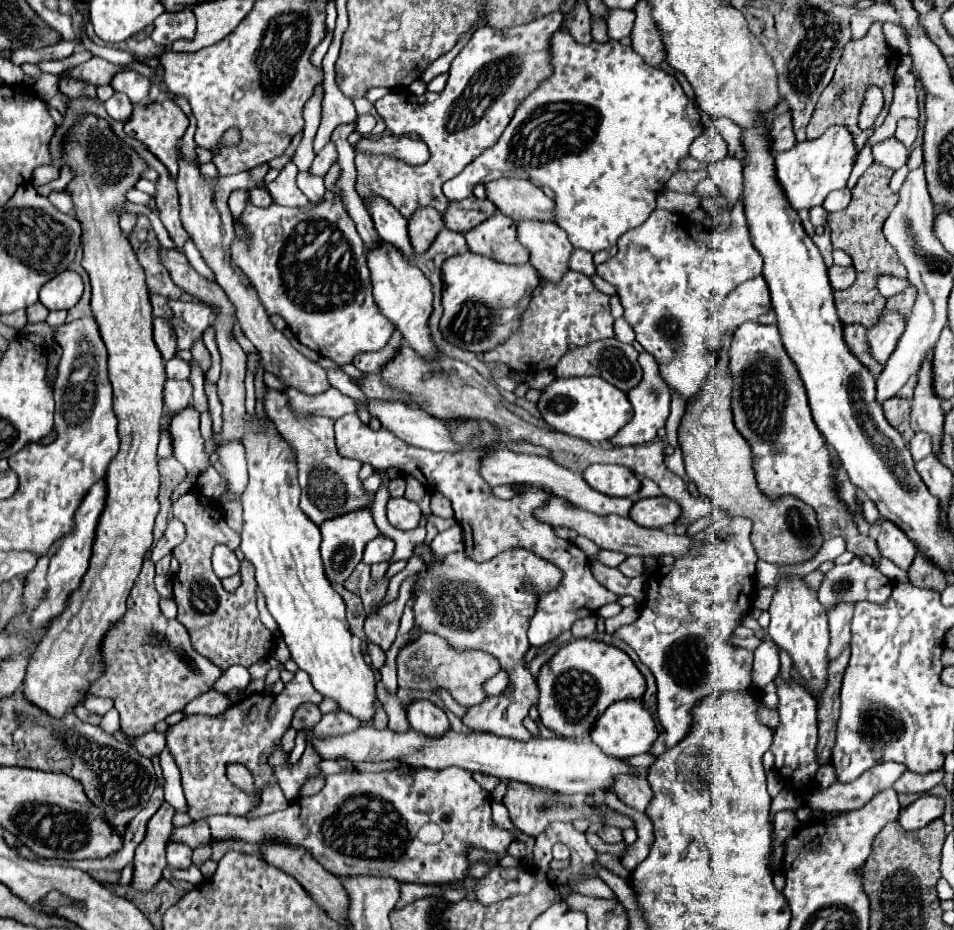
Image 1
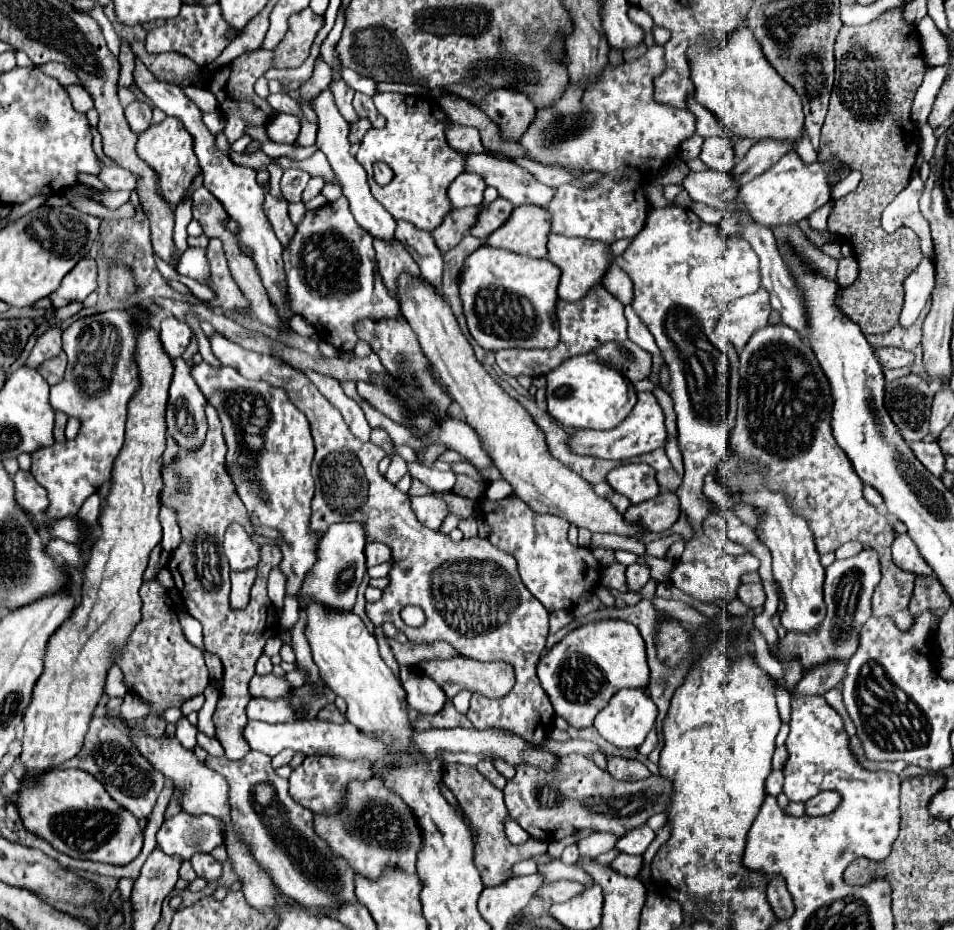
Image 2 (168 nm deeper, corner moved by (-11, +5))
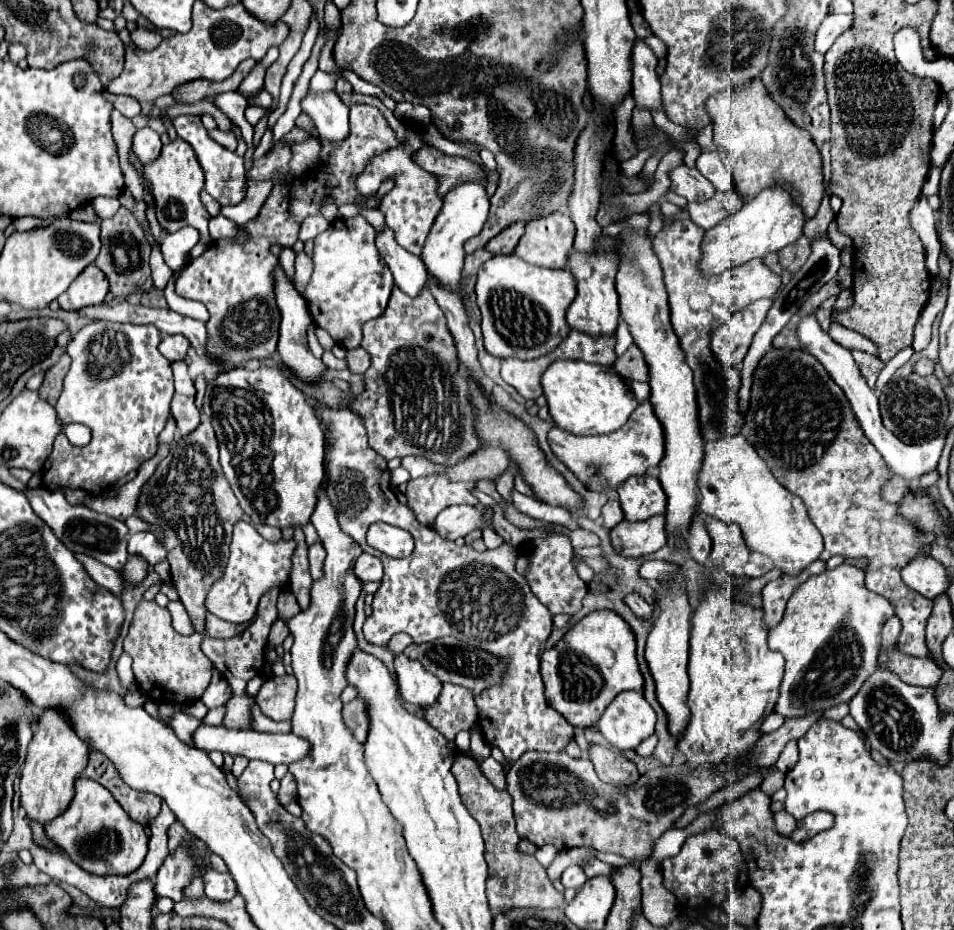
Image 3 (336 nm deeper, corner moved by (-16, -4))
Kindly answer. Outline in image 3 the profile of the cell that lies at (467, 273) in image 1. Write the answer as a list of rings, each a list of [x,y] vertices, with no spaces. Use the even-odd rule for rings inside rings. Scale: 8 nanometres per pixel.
[[[496,255],[480,267],[474,291],[478,297],[478,307],[482,311],[484,347],[490,355],[502,359],[506,357],[538,359],[540,355],[548,355],[550,351],[554,351],[570,333],[564,315],[568,305],[576,297],[576,281],[568,269],[546,269],[546,267],[530,265],[516,255]]]

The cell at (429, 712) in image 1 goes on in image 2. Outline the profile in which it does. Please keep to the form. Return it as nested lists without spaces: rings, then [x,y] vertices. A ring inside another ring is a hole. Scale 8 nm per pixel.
[[[399,666],[399,680],[407,692],[411,708],[423,714],[437,714],[445,704],[443,690],[423,672],[409,666]]]

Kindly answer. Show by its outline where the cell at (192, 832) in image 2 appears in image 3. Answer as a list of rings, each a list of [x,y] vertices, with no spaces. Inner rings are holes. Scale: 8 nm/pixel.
[[[188,841],[180,843],[180,847],[172,855],[168,855],[158,869],[154,885],[156,895],[182,901],[184,891],[192,883],[192,879],[206,869],[210,869],[210,855],[196,855]]]

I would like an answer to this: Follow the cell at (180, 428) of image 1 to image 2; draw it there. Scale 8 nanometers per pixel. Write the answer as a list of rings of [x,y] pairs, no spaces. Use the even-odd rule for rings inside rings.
[[[181,356],[173,358],[173,380],[171,380],[171,386],[169,386],[169,400],[167,400],[165,422],[167,422],[167,432],[175,438],[175,442],[181,448],[195,450],[205,440],[205,432],[207,432],[205,406],[207,406],[207,400],[201,394],[199,386],[195,384],[193,376],[191,376],[191,366]]]

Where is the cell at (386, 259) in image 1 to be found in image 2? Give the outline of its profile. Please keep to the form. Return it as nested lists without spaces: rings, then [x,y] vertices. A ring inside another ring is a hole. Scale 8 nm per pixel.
[[[403,274],[399,278],[399,298],[403,316],[417,334],[425,356],[433,364],[433,370],[451,398],[461,406],[465,422],[479,434],[483,450],[487,450],[491,462],[513,486],[515,496],[527,502],[535,512],[561,516],[575,526],[589,528],[591,532],[611,532],[621,536],[645,532],[643,528],[629,524],[611,506],[611,502],[607,502],[607,498],[599,498],[593,492],[589,482],[549,454],[541,428],[533,422],[531,414],[487,374],[481,362],[477,362],[473,348],[461,334],[447,300],[439,296],[433,286],[421,278]]]

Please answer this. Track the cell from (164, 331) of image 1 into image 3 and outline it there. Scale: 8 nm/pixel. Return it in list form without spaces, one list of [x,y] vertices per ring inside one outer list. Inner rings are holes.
[[[170,335],[170,337],[164,337],[162,343],[160,343],[160,353],[172,363],[172,361],[180,361],[186,357],[190,349],[190,343],[188,339],[184,339],[182,335]]]

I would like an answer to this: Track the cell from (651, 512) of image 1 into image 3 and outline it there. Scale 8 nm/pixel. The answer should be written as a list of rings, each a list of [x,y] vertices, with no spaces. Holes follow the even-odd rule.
[[[656,515],[638,523],[632,523],[632,521],[618,523],[612,529],[610,537],[612,537],[614,549],[626,557],[644,557],[644,555],[656,553],[668,541],[666,517]]]

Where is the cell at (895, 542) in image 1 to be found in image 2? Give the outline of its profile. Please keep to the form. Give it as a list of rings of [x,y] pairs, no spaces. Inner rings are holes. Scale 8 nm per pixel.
[[[901,534],[901,536],[895,538],[895,542],[893,542],[893,562],[901,570],[907,570],[907,572],[917,574],[917,576],[933,574],[931,566],[927,566],[927,562],[923,562],[919,548],[915,546],[915,542],[907,534]]]

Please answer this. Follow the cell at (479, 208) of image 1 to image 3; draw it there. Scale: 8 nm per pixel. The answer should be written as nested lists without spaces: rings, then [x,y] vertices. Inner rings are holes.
[[[512,223],[512,225],[506,227],[504,231],[500,231],[494,239],[490,239],[484,249],[486,249],[488,253],[492,253],[492,255],[512,253],[520,237],[522,237],[522,223]]]

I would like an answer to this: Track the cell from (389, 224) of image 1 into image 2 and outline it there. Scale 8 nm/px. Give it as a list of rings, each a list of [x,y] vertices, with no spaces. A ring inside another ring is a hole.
[[[397,222],[397,240],[403,244],[403,248],[413,256],[413,260],[421,268],[421,276],[439,292],[441,292],[441,276],[443,276],[443,256],[441,250],[435,246],[435,240],[431,234],[417,230],[415,226],[407,222]]]

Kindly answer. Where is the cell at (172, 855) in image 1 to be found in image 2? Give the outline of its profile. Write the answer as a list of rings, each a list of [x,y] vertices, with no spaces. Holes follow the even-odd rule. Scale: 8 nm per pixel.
[[[195,854],[191,858],[191,864],[195,874],[207,882],[215,882],[221,878],[221,864],[209,854]]]

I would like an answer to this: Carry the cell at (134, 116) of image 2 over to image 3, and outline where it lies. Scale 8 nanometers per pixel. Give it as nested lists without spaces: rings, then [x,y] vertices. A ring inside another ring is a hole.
[[[142,127],[134,133],[134,145],[132,151],[138,155],[138,159],[142,161],[142,165],[146,165],[148,161],[152,161],[158,153],[160,153],[160,135],[150,129],[150,127]]]

